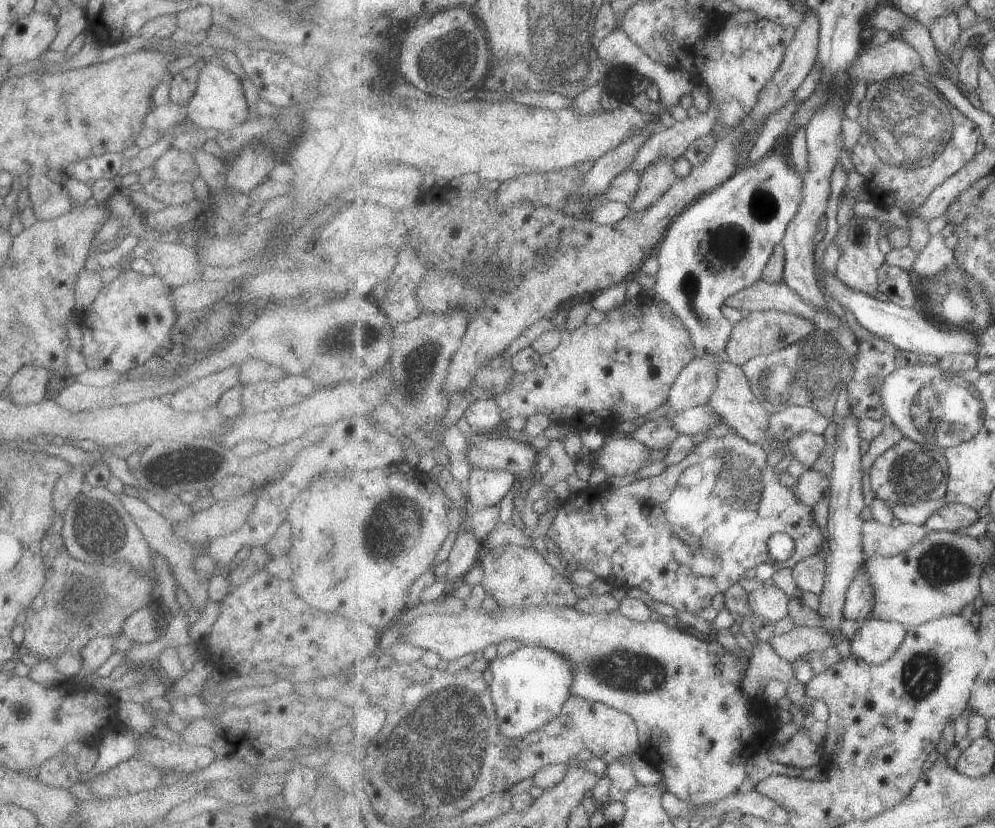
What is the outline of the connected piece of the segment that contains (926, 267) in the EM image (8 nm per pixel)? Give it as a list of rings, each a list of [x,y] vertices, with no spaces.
[[[939,232],[930,238],[927,247],[916,260],[914,272],[922,279],[933,278],[957,263],[957,253],[946,244],[946,236]]]

